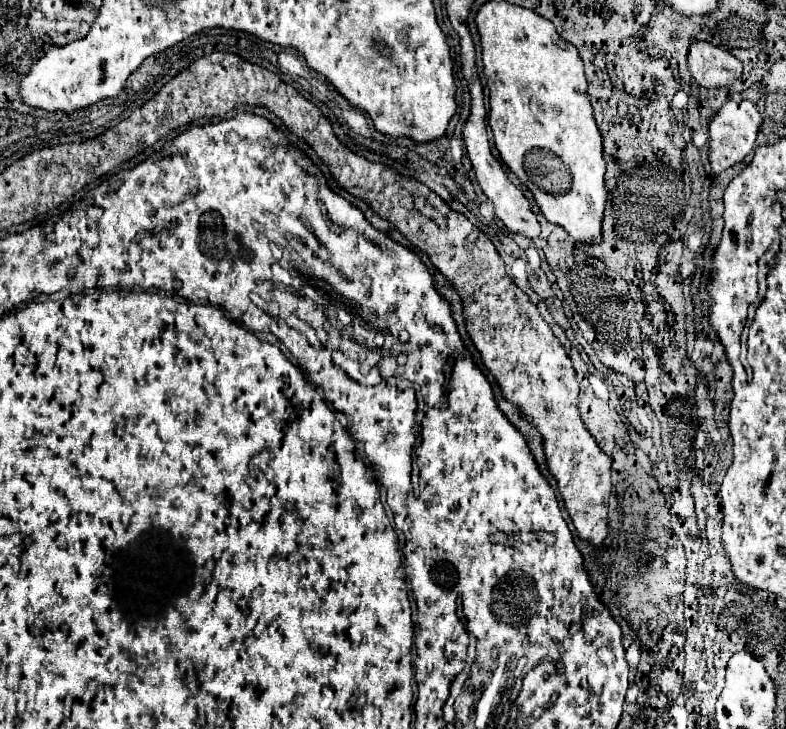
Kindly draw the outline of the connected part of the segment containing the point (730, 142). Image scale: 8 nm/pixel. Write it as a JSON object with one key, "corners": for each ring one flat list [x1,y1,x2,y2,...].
{"corners":[[729,100,719,108,719,112,715,116,709,118,709,124,707,124,709,138,711,138,709,162,711,162,711,168,713,168,713,174,721,174,729,166,741,162,753,150,759,126,761,126,761,114,749,100,743,100,739,104]]}

